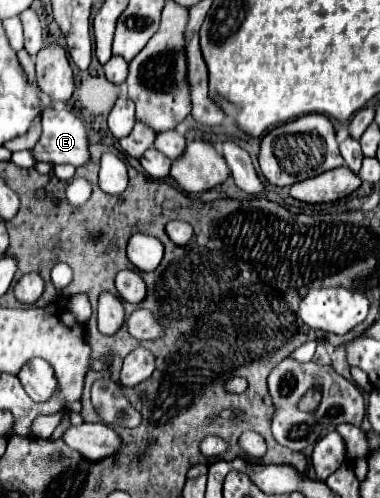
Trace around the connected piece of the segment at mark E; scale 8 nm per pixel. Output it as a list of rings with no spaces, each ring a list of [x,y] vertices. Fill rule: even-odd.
[[[47,108],[41,124],[41,140],[31,150],[39,162],[73,166],[83,166],[89,162],[87,128],[77,114],[65,108]]]

